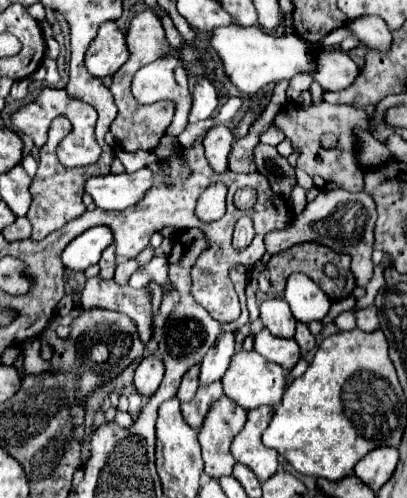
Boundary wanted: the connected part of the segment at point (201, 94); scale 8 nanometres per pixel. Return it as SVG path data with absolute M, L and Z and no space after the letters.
M202 78L194 84L192 90L192 110L188 114L188 122L196 124L200 120L206 120L214 114L218 106L218 92L216 88L210 84L208 78Z

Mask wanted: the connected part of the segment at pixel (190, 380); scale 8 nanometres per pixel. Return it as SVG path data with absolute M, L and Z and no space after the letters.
M192 366L192 368L184 374L184 378L182 378L182 382L180 382L180 388L178 388L178 394L176 394L176 396L180 398L180 402L188 402L188 400L194 398L196 388L198 388L196 376L198 376L198 366Z

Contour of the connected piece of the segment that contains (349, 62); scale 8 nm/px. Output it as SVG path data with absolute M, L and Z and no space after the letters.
M228 26L228 28L216 28L210 36L212 48L218 52L218 56L224 62L224 70L230 76L232 84L244 92L244 94L256 94L264 84L278 84L282 80L292 80L298 74L314 72L314 82L318 82L324 90L344 90L348 88L356 76L358 66L354 60L340 48L320 48L314 50L304 40L300 40L294 34L268 34L260 30L258 26L242 28L242 26Z

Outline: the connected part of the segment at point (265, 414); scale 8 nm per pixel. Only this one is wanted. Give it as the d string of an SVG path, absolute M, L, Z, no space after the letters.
M260 406L248 412L248 420L232 442L232 456L236 462L246 464L262 482L278 470L278 452L262 444L262 432L274 416L272 406Z

